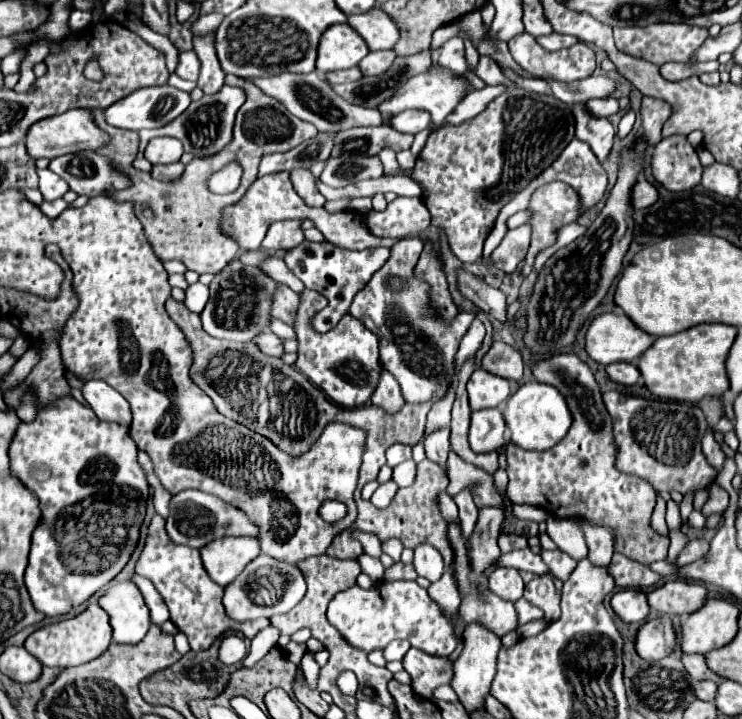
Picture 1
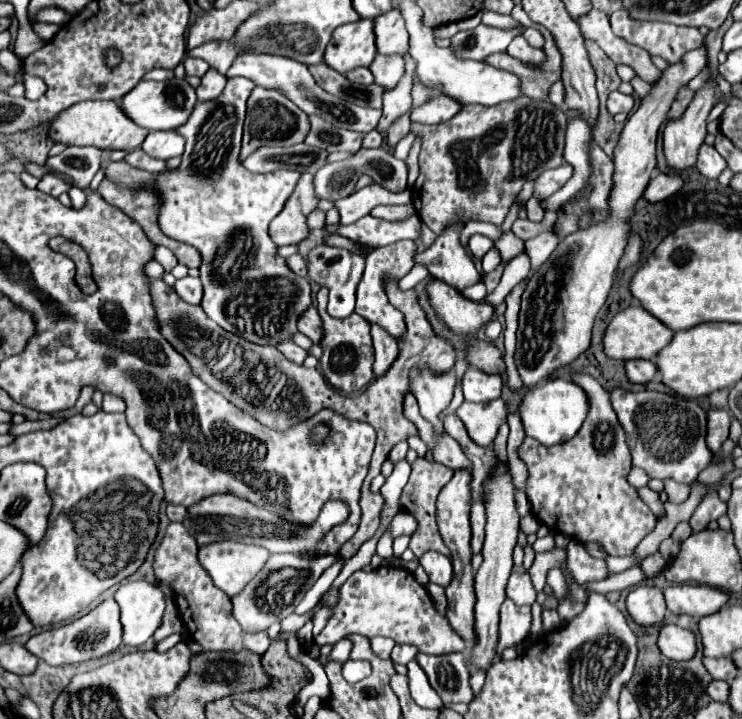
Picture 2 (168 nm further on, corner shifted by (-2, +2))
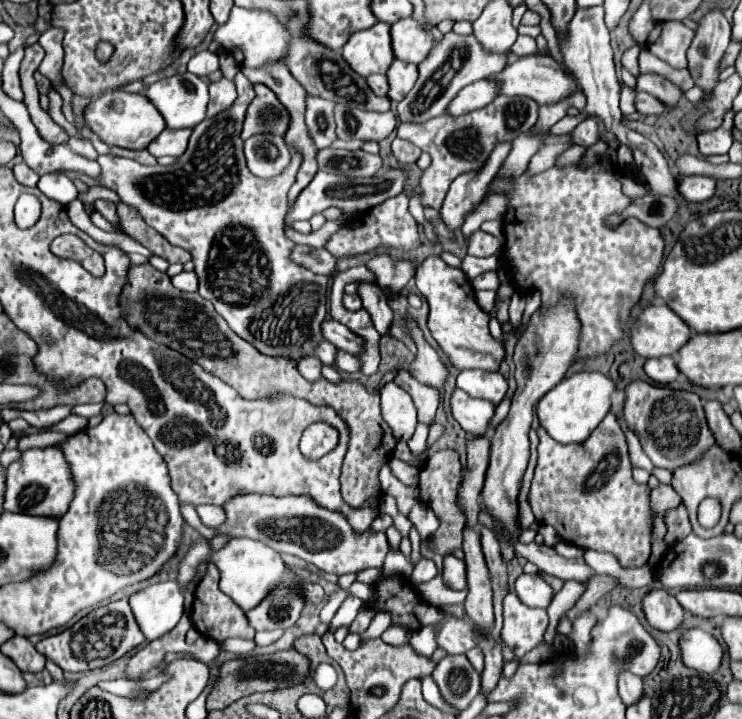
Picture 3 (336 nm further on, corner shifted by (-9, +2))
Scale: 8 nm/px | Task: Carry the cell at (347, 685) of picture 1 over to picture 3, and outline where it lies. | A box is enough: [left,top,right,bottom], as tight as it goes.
[380,624,412,646]

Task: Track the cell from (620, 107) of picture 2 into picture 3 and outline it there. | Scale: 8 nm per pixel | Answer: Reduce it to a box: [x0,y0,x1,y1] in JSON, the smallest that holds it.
[636,92,668,116]

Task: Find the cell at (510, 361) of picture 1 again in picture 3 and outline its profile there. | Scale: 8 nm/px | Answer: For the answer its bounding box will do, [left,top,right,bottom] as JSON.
[416,256,504,370]

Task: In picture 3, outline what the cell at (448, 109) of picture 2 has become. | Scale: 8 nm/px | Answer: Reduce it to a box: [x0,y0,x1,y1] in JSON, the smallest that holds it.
[448,80,500,116]

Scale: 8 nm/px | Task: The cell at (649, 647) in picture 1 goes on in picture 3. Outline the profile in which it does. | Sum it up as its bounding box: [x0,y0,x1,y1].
[680,628,724,674]

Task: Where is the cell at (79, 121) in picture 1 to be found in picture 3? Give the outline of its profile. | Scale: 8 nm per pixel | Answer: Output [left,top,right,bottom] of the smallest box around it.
[84,90,164,150]

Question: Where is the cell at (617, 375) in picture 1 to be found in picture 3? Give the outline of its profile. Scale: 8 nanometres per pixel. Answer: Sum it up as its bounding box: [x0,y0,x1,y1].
[644,356,678,384]

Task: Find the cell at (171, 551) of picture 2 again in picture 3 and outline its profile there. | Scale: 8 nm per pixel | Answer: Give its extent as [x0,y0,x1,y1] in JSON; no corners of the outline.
[192,565,254,640]

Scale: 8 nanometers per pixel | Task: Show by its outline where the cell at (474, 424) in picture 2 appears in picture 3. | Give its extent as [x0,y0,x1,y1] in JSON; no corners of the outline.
[450,388,494,436]

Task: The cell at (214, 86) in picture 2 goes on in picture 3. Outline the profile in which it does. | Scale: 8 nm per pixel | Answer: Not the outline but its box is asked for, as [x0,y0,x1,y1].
[206,77,236,118]

